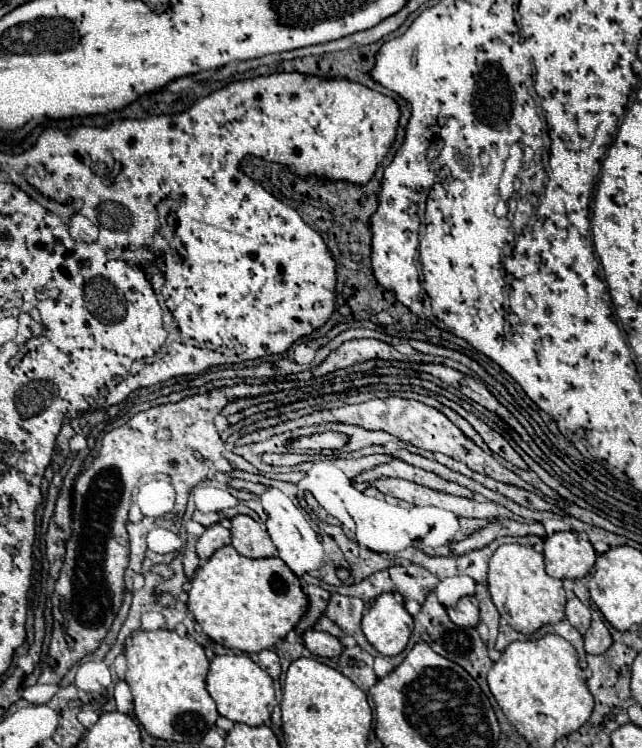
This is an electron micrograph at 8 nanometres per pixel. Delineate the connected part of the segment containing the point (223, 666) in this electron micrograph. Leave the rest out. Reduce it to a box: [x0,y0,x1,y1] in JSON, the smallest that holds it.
[207,653,277,727]

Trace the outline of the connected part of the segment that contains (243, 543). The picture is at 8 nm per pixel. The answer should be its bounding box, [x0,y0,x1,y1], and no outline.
[231,515,277,559]

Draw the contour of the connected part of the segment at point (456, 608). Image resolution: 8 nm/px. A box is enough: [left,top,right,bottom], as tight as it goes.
[447,597,479,627]

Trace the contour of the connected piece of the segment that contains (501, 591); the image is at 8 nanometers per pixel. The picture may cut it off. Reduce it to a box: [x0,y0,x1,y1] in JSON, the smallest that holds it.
[489,545,565,635]

